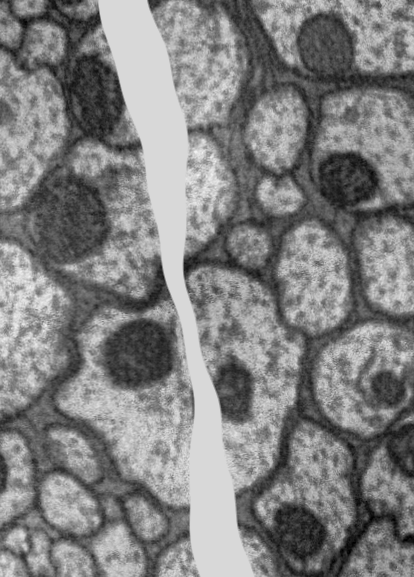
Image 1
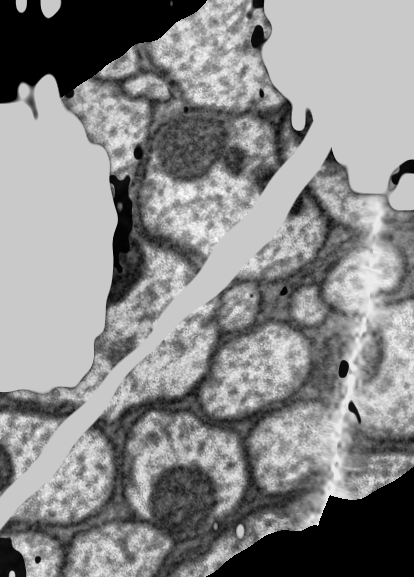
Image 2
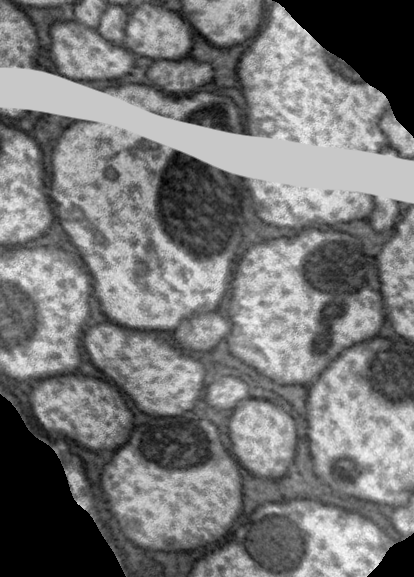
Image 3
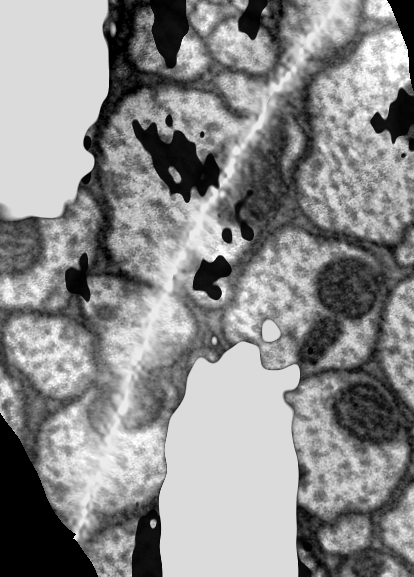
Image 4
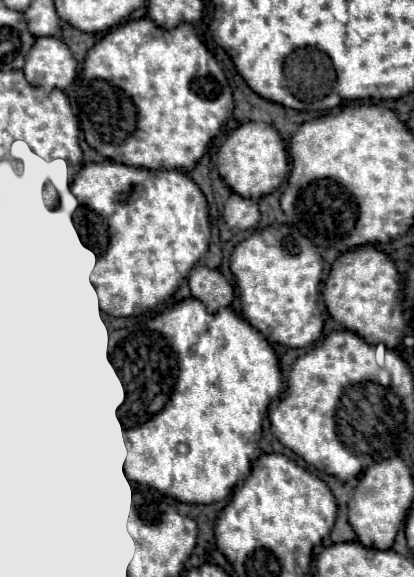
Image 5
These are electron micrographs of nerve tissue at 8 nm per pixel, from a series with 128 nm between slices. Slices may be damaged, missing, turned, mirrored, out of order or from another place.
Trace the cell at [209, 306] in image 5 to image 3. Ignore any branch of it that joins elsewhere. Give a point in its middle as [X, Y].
[203, 333]

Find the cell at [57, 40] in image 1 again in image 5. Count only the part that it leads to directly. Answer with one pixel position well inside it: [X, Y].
[50, 65]

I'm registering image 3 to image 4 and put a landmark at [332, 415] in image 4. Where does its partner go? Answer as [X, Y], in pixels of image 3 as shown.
[365, 385]

